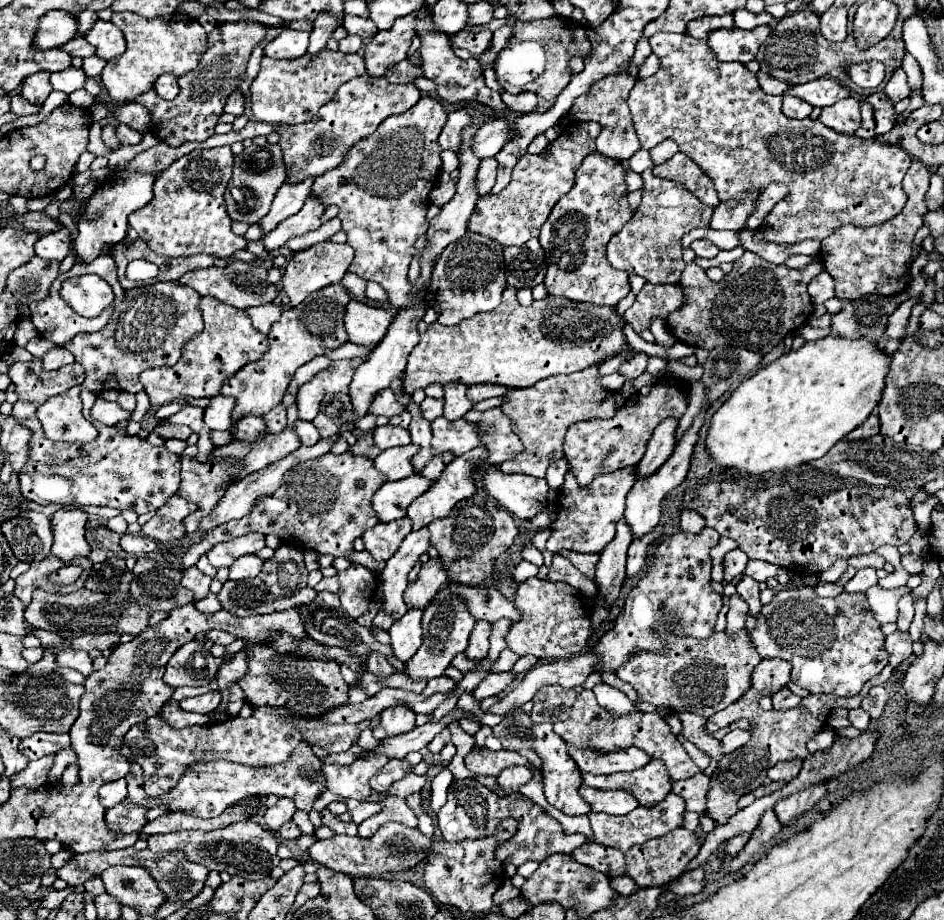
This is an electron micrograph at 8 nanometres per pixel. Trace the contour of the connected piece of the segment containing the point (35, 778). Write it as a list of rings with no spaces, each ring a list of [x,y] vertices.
[[[43,756],[39,760],[29,762],[25,770],[21,770],[17,776],[11,780],[11,788],[27,788],[27,790],[37,790],[47,784],[47,774],[55,762],[55,756]]]

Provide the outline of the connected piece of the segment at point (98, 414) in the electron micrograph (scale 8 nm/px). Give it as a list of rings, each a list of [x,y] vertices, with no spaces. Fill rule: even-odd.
[[[97,398],[97,402],[93,404],[91,408],[91,416],[101,422],[101,424],[109,424],[109,426],[115,426],[117,422],[121,420],[127,420],[131,416],[131,412],[123,410],[117,402],[105,402],[101,398]]]

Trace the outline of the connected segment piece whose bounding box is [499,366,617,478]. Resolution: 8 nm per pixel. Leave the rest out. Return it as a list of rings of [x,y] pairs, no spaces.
[[[599,366],[581,370],[579,374],[551,376],[533,384],[531,388],[509,390],[509,402],[503,404],[503,412],[513,422],[513,432],[523,442],[523,452],[513,460],[505,460],[499,468],[503,472],[521,472],[535,478],[545,478],[549,464],[565,456],[563,438],[565,430],[583,420],[611,418],[615,414],[615,394],[599,386]]]

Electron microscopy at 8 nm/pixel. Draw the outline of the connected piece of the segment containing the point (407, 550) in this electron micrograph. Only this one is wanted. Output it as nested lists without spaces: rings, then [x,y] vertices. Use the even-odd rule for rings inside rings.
[[[413,530],[401,544],[401,548],[395,552],[393,558],[389,558],[385,570],[381,572],[381,590],[383,590],[383,612],[389,614],[393,620],[399,620],[407,606],[403,602],[403,592],[407,588],[407,574],[419,560],[423,552],[429,548],[429,530]]]

